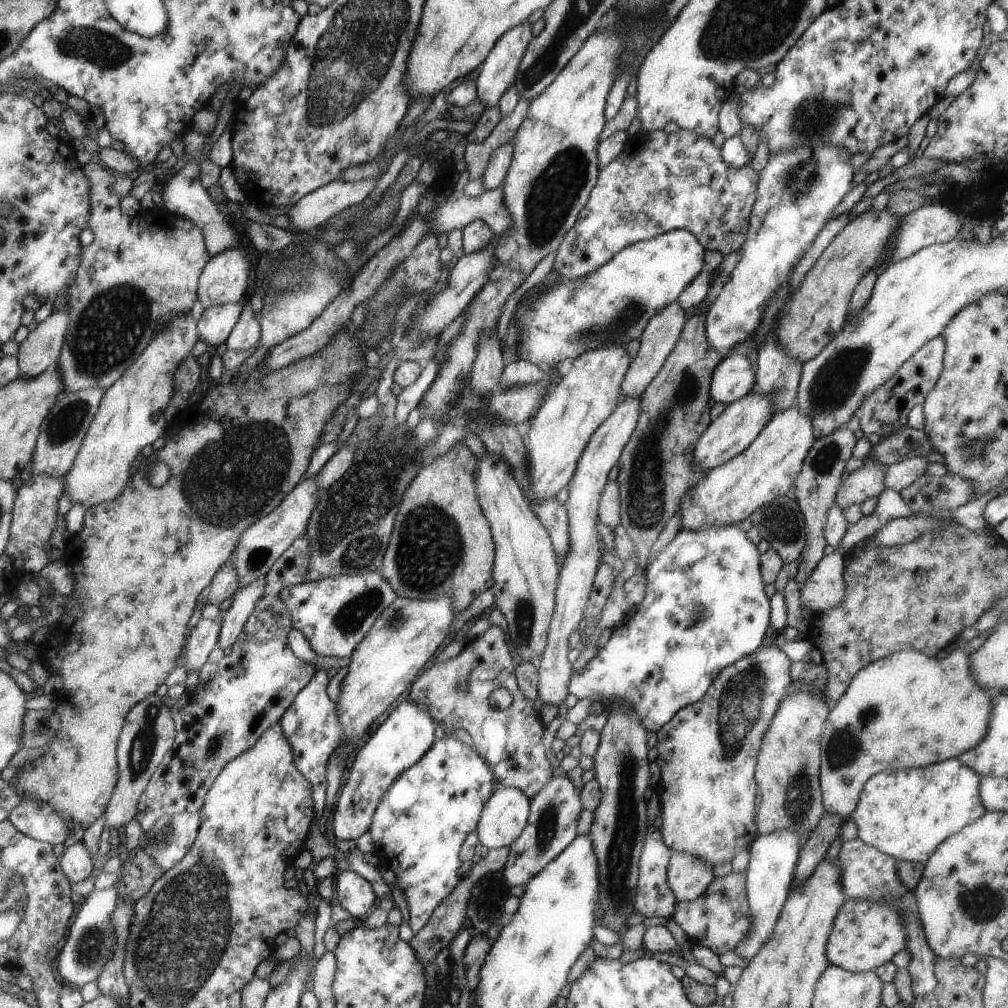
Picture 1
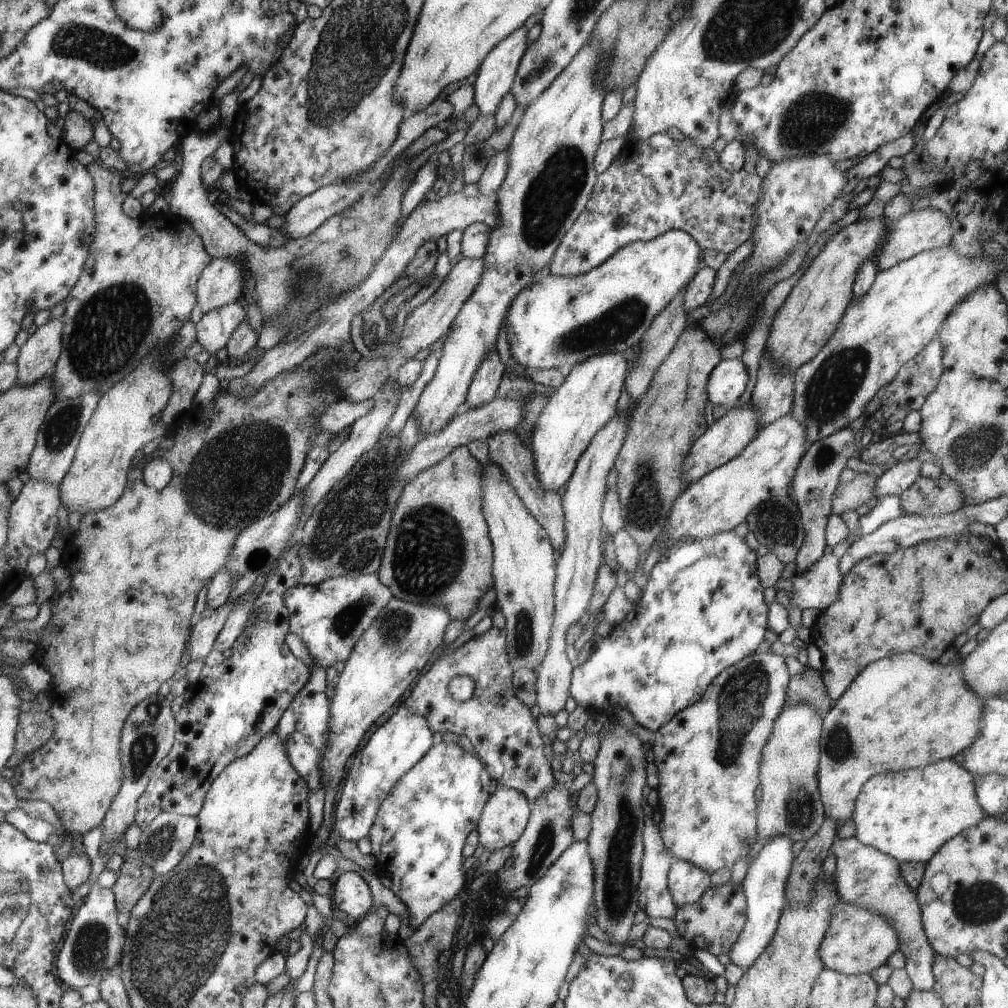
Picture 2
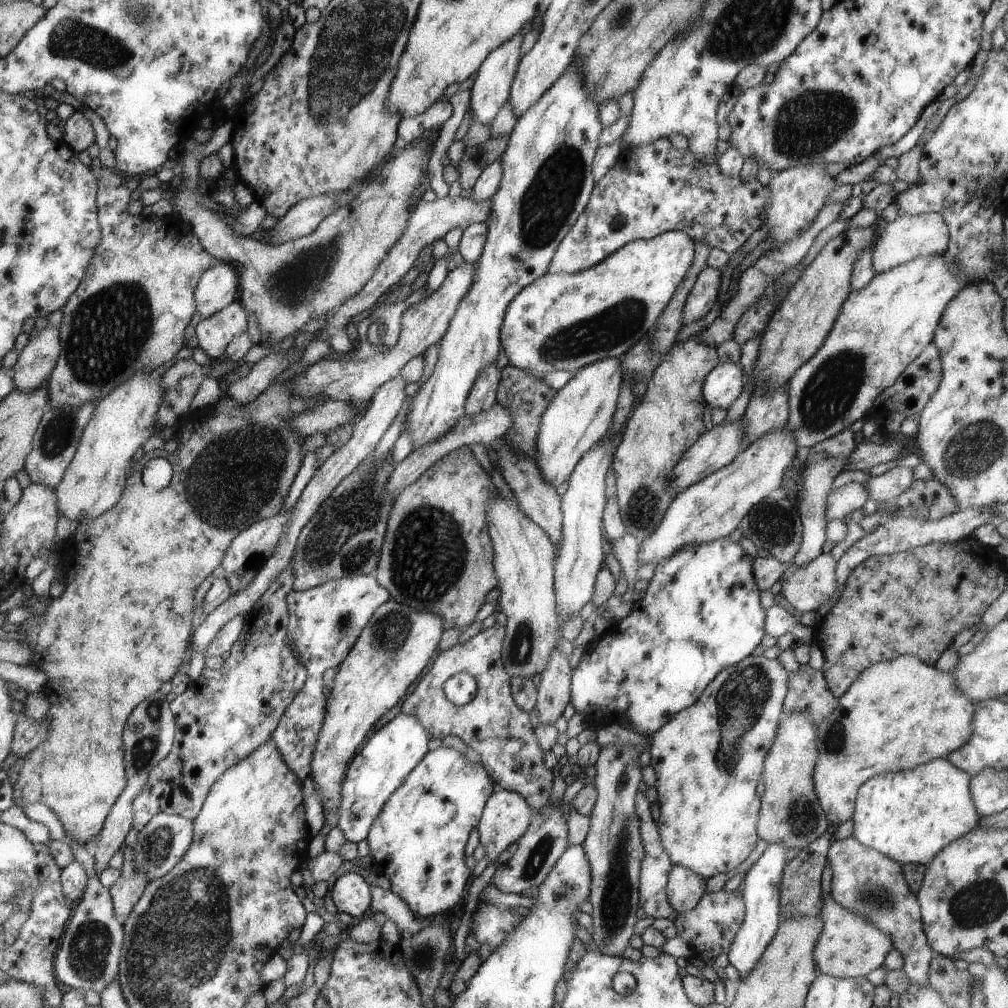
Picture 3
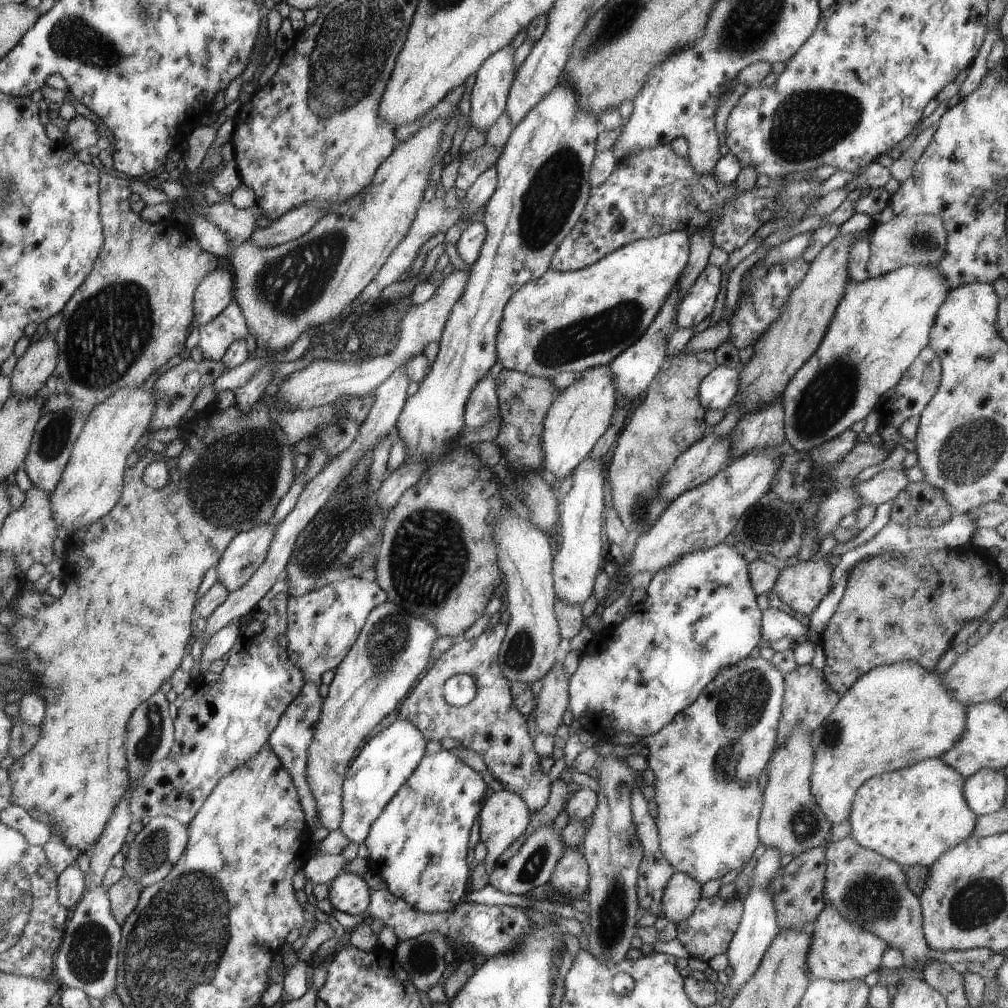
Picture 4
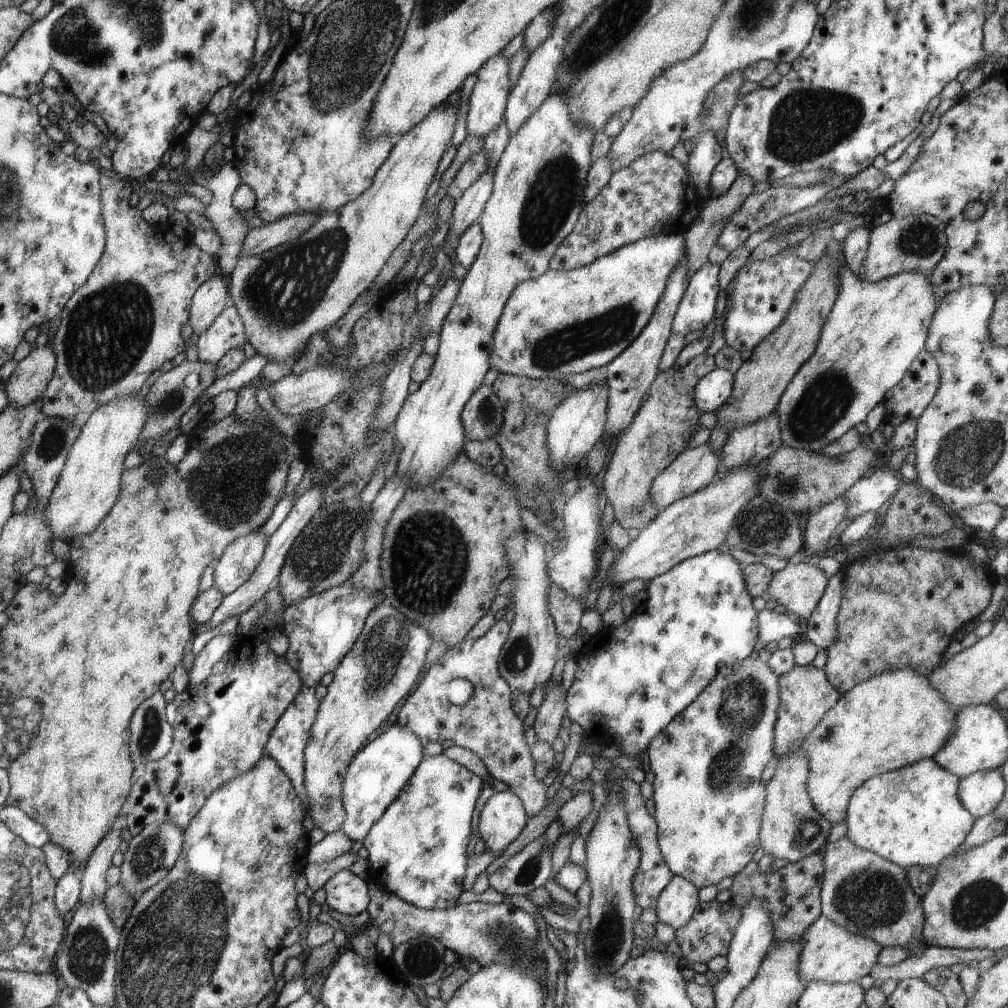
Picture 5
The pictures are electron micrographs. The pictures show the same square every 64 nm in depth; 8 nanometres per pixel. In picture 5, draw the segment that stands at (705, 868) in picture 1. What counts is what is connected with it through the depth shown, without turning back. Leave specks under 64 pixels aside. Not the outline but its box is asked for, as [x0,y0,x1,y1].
[654,875,699,930]

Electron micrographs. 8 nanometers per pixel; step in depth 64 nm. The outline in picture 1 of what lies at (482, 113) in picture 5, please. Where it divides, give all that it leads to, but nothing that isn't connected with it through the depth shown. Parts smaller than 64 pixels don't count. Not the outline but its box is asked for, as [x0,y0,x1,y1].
[475,19,533,108]

